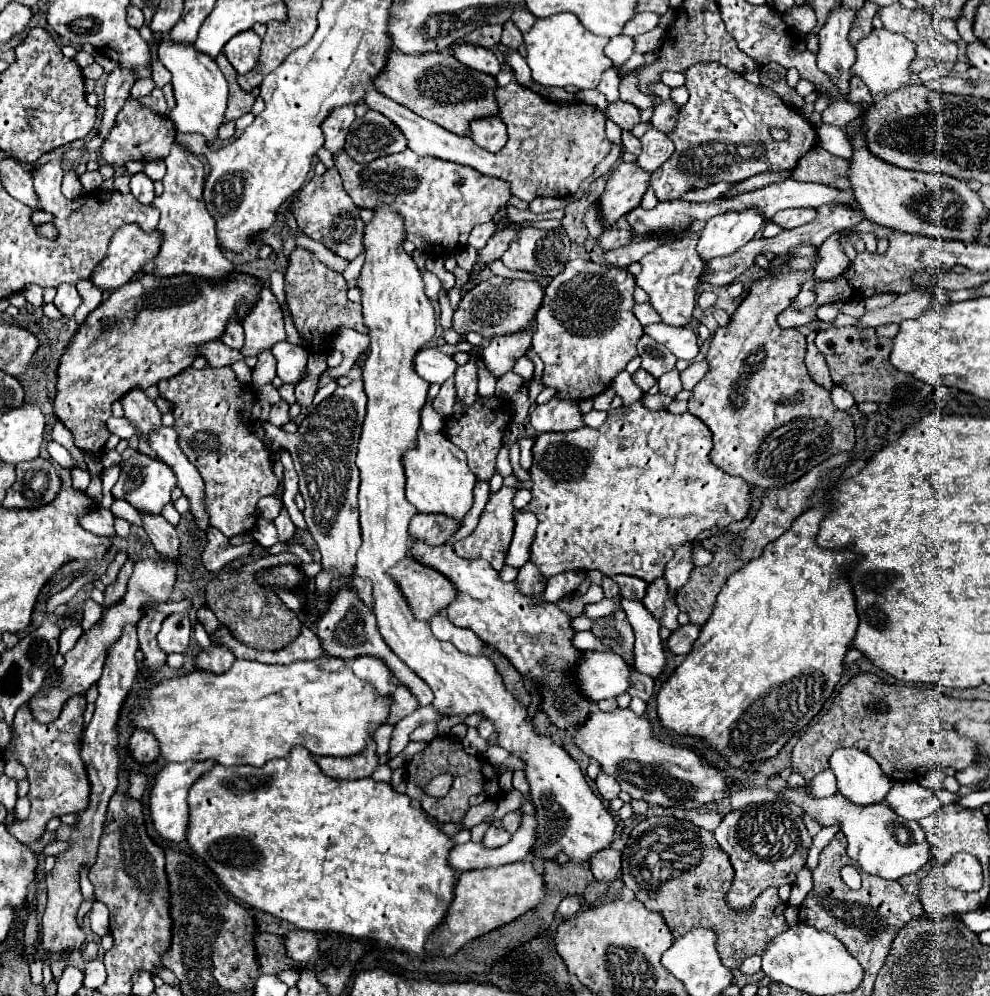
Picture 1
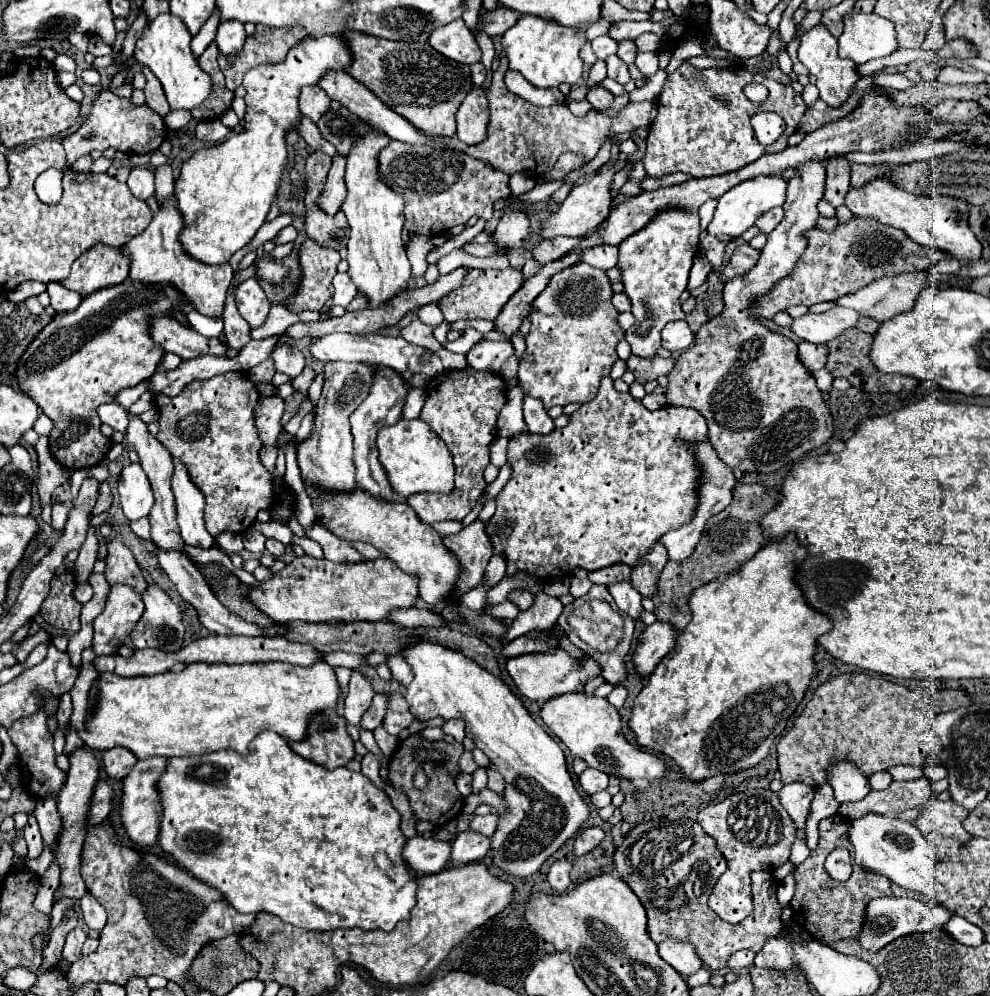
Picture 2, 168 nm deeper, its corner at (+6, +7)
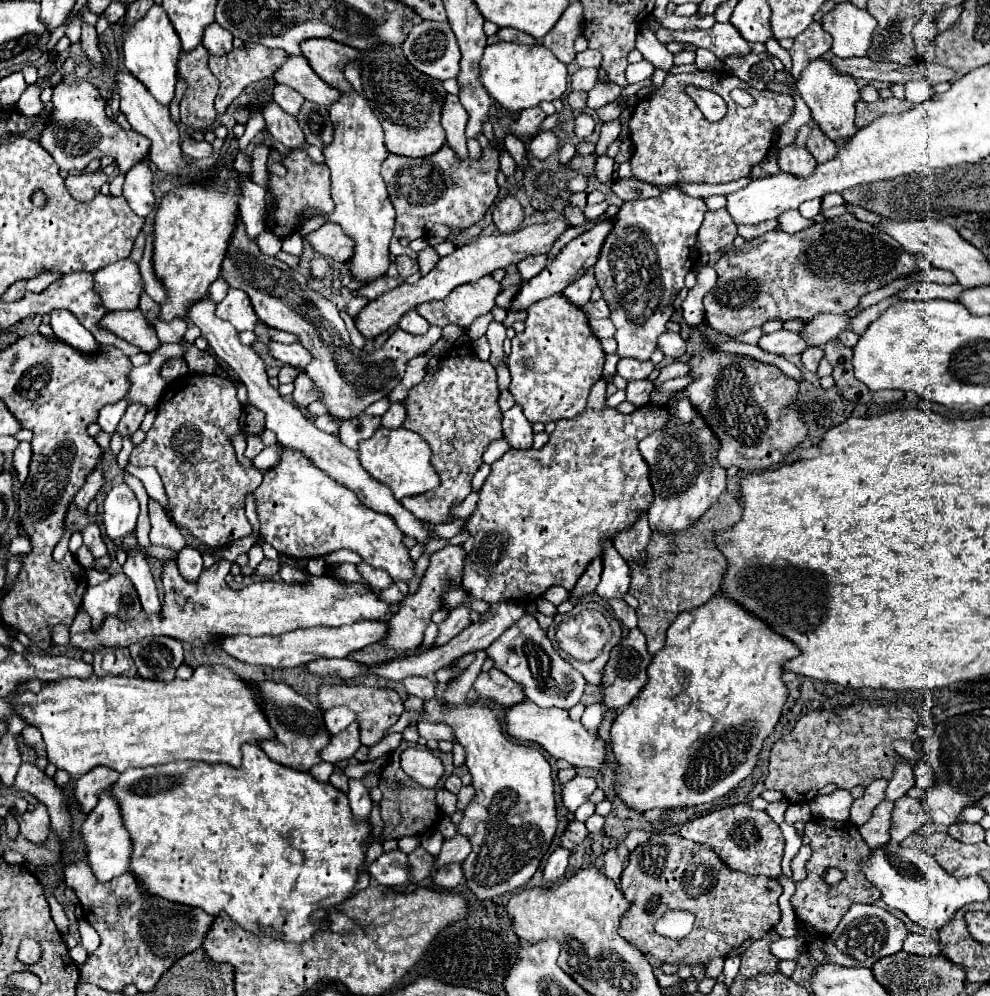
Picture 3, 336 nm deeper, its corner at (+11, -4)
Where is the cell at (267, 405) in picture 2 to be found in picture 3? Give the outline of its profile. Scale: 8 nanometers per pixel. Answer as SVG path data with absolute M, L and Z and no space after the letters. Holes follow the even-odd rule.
M248 434L246 438L246 458L256 458L262 450L264 450L264 444L262 444L262 436L260 434Z

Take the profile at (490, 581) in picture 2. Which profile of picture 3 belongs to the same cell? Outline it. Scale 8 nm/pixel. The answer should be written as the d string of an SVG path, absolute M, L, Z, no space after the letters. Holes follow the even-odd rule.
M468 602L460 604L460 608L454 608L448 616L446 622L440 624L440 634L434 642L434 646L442 646L446 644L448 640L452 640L452 636L458 636L464 628L468 628L472 624L470 620L470 612L472 612L472 606Z

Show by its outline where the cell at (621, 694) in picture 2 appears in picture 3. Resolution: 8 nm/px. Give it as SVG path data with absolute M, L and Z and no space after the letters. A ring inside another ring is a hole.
M590 704L582 714L582 724L588 730L598 730L602 720L604 720L604 706L602 704Z

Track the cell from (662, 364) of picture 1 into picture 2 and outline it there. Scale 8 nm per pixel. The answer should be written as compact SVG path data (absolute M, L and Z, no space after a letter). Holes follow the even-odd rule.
M661 209L643 229L619 243L617 267L625 295L631 301L631 313L635 315L635 325L625 331L633 355L653 357L661 347L661 329L665 323L686 319L679 295L687 289L689 269L697 255L695 247L699 247L699 233L699 215L695 211Z

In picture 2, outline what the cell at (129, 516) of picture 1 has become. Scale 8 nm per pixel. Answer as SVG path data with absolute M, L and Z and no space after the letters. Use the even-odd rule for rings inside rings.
M143 517L137 521L131 522L130 527L137 536L143 539L150 538L151 526L147 517Z

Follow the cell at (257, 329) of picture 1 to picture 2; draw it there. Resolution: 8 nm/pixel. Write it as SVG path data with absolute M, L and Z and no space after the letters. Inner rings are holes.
M251 277L237 287L235 303L237 303L239 315L249 323L251 329L265 323L267 313L269 313L269 301L267 301L257 277Z

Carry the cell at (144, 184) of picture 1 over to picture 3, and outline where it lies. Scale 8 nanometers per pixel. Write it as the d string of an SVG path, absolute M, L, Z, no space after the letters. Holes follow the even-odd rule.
M140 160L124 180L124 198L138 216L148 216L154 206L152 194L152 170L148 160Z

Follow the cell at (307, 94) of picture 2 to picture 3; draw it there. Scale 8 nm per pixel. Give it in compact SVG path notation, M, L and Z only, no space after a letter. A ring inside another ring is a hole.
M278 84L274 88L274 102L288 114L292 116L298 116L300 114L300 108L304 104L304 96L300 96L296 90L284 86L284 84Z

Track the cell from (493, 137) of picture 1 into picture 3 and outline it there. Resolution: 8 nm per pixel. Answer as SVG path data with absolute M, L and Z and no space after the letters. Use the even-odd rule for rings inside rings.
M448 94L442 110L442 128L446 130L448 146L460 156L460 160L468 158L466 134L464 134L466 124L468 124L468 112L464 112L464 106L460 104L460 100L456 100L454 94Z

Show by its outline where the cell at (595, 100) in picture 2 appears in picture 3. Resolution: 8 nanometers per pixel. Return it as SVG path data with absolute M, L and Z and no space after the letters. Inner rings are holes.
M570 92L568 94L568 104L578 110L578 112L584 112L586 110L586 100L588 100L588 94L586 92Z

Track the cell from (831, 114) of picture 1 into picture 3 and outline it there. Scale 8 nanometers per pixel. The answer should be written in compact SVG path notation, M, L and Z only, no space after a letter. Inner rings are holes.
M954 6L954 8L948 8L948 10L940 12L940 14L938 14L938 18L936 18L938 34L940 34L940 32L944 32L944 26L952 24L952 22L954 22L954 20L960 16L960 12L962 12L962 8L960 8L960 6Z

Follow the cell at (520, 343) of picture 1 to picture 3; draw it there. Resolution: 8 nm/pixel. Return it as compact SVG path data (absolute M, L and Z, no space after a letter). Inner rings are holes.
M614 218L602 220L602 222L596 224L592 230L588 230L588 232L580 234L578 238L574 238L572 242L568 242L568 244L554 256L554 260L548 262L548 266L546 266L538 276L534 276L532 280L528 280L528 282L522 284L522 288L520 288L520 292L514 296L514 300L512 300L510 308L508 308L508 312L510 312L510 310L528 310L534 302L538 302L538 300L542 300L542 298L548 298L548 296L552 296L552 294L558 294L558 292L562 292L568 284L580 280L582 274L584 274L588 268L592 268L592 266L596 264L596 260L598 260L598 256L600 256L600 248L604 246L604 240L608 238L608 232L612 232L612 224L614 224Z

